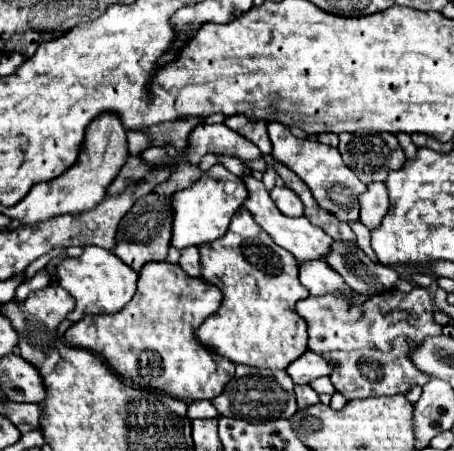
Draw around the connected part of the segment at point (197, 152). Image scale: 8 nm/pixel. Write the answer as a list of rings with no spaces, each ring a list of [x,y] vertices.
[[[199,125],[193,129],[189,137],[189,147],[185,151],[185,161],[189,163],[199,163],[199,159],[205,153],[217,153],[217,155],[227,155],[227,157],[239,157],[239,159],[261,159],[261,151],[257,145],[241,137],[239,133],[231,131],[227,125]]]

